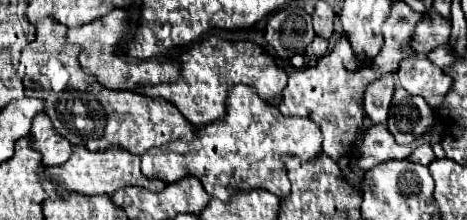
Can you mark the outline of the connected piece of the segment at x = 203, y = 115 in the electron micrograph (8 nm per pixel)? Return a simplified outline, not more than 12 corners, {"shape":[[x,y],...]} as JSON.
{"shape":[[218,36],[176,58],[182,80],[138,88],[194,126],[226,114],[230,86],[282,94],[284,68],[254,42]]}

